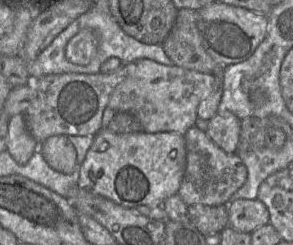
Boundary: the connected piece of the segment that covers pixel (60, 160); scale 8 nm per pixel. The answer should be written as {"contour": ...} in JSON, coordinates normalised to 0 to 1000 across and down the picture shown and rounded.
{"contour":[[[181,551],[133,588],[133,616],[184,694],[246,710],[270,686],[253,592],[225,551]]]}

